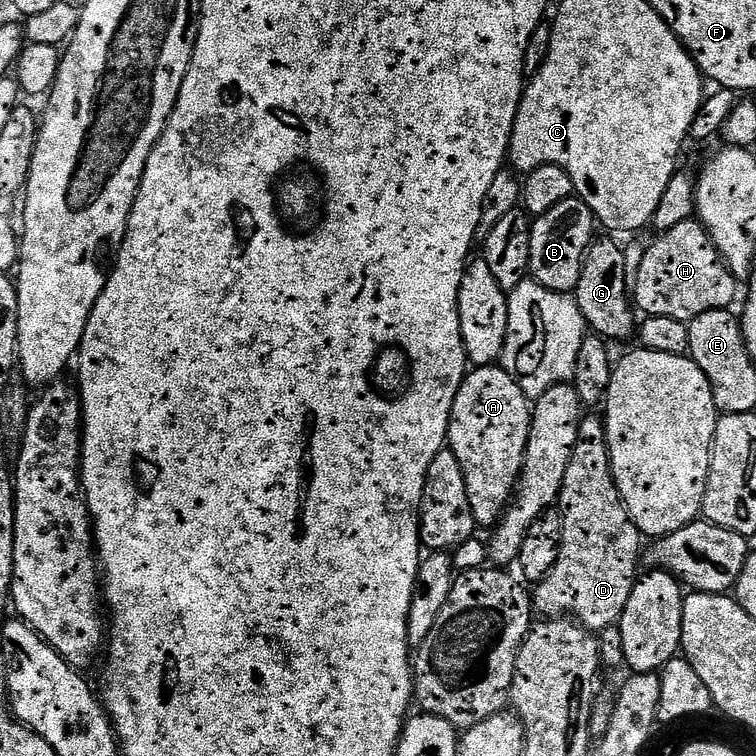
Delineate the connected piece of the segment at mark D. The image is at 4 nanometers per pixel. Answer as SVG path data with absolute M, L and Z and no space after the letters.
M585 415L580 422L578 442L572 451L570 466L566 466L566 478L562 482L558 511L562 518L562 542L558 562L554 562L554 570L546 574L531 593L533 609L544 618L571 618L584 625L589 632L598 634L603 628L611 628L619 621L622 610L626 610L626 602L630 602L630 594L638 579L638 571L642 564L642 534L620 497L616 479L612 477L612 463L608 457L608 429L598 415Z

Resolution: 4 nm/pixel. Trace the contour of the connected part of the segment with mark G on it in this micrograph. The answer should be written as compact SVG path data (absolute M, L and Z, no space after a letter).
M600 239L593 241L584 257L578 286L573 289L572 294L579 306L579 312L583 314L585 325L595 335L609 342L626 340L635 335L638 318L631 299L626 298L626 258L614 241Z

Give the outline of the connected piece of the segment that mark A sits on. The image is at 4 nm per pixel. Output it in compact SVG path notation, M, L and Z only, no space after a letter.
M476 366L464 377L454 398L446 444L462 466L470 510L481 529L498 523L516 491L531 425L532 404L503 366Z

